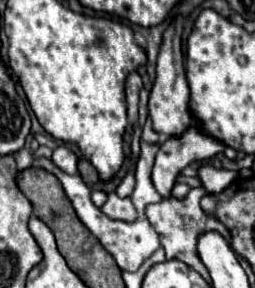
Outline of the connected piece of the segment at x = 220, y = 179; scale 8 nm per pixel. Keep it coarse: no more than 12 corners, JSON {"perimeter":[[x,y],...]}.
{"perimeter":[[203,166],[199,180],[209,194],[225,190],[239,170]]}

